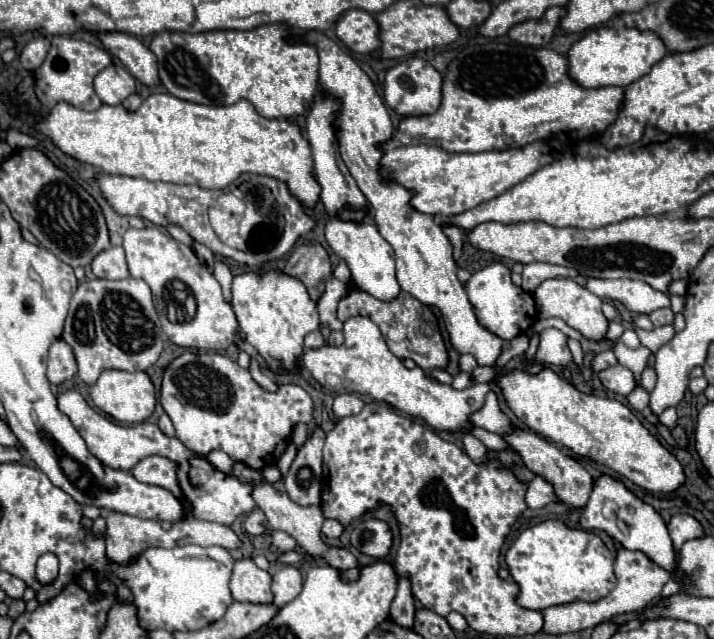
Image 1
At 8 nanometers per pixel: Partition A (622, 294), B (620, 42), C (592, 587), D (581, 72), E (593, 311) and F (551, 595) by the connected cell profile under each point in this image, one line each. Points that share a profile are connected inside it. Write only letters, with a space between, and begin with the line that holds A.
A
B D
C F
E

